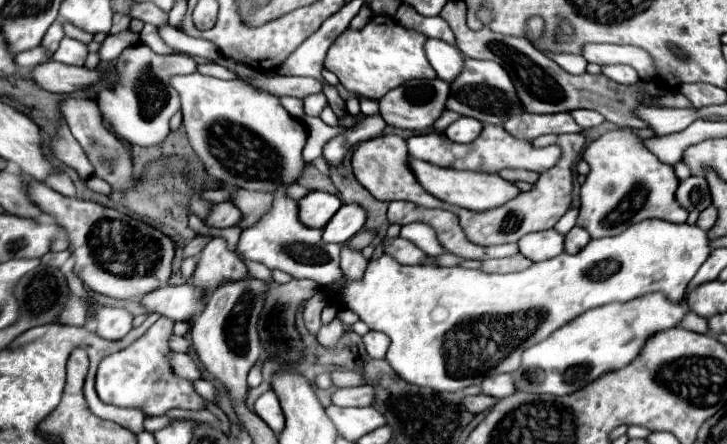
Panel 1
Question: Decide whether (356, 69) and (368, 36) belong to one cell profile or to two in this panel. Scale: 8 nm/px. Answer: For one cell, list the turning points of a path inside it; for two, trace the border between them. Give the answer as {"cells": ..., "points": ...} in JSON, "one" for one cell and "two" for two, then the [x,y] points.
{"cells":"one","points":[[362,53]]}

